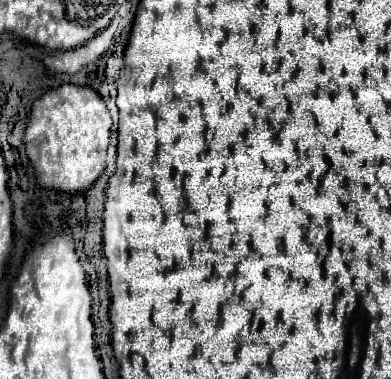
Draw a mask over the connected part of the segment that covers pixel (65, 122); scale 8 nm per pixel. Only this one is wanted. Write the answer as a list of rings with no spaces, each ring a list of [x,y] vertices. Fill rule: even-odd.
[[[61,85],[39,97],[25,129],[27,157],[35,169],[35,183],[63,193],[83,193],[107,167],[111,115],[101,95],[89,86]]]

